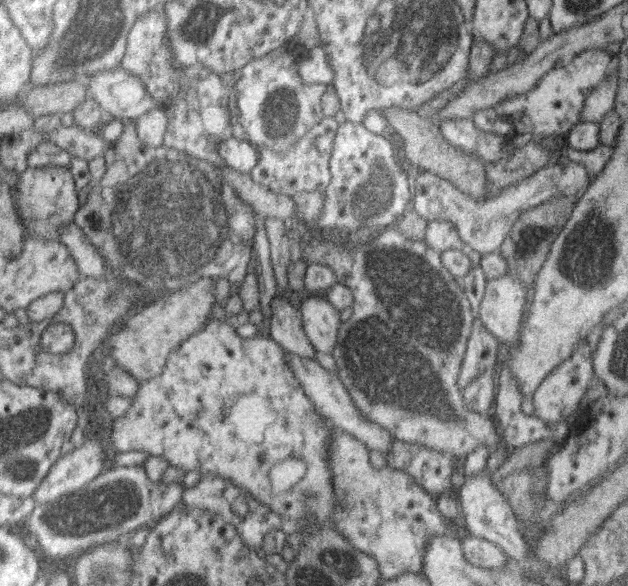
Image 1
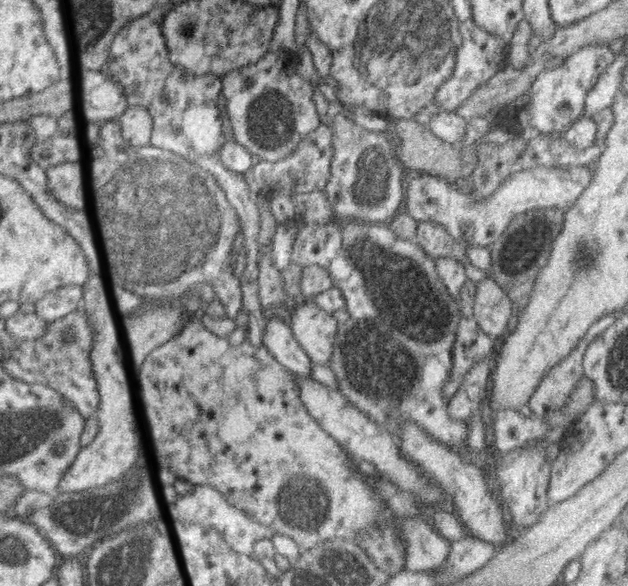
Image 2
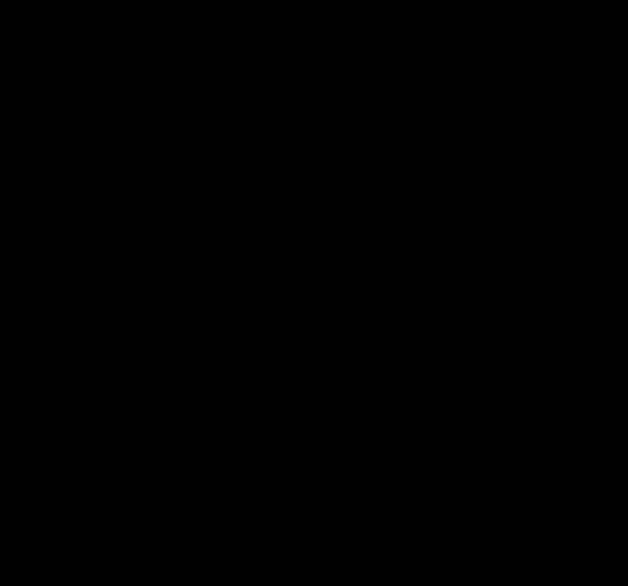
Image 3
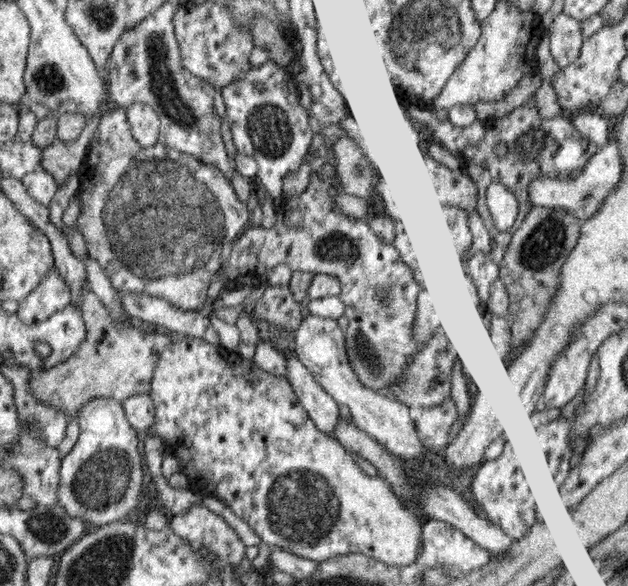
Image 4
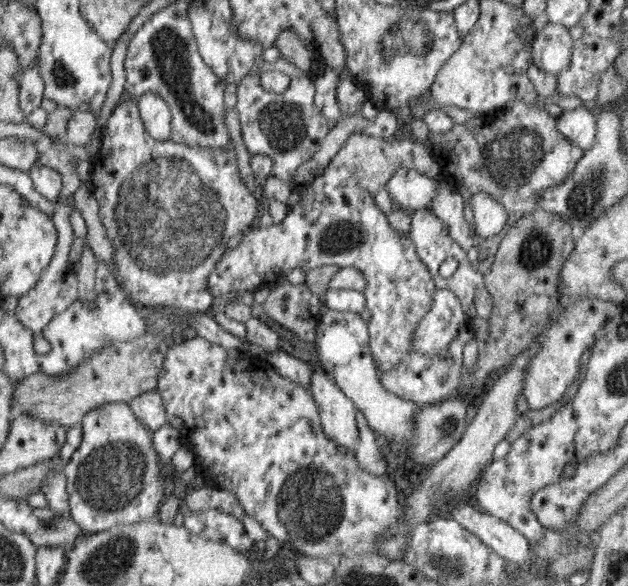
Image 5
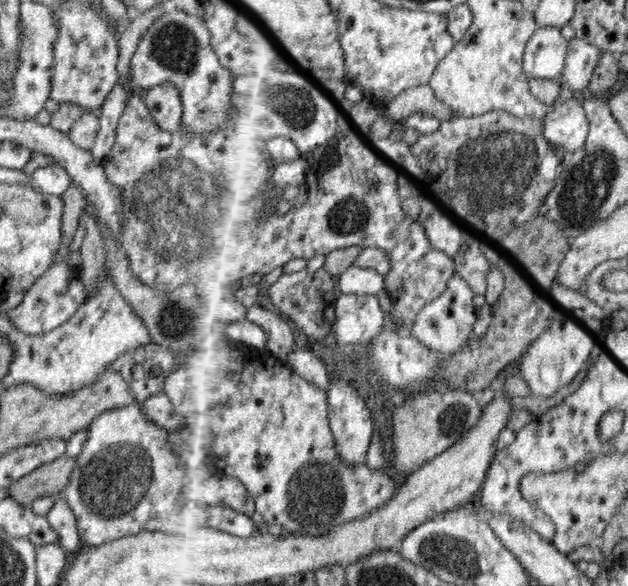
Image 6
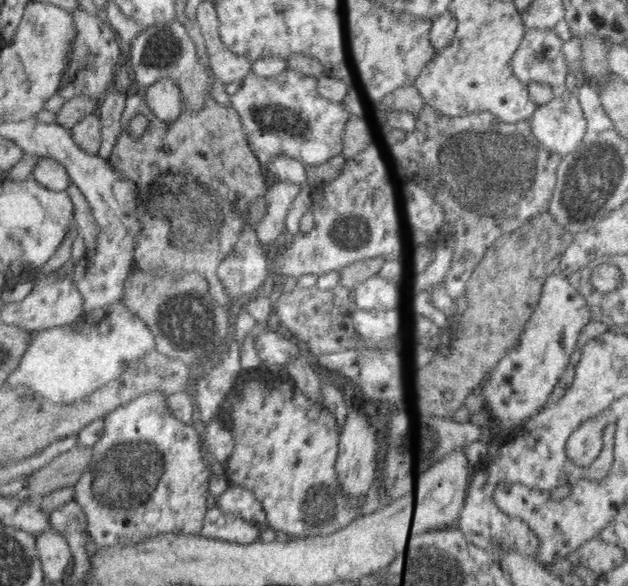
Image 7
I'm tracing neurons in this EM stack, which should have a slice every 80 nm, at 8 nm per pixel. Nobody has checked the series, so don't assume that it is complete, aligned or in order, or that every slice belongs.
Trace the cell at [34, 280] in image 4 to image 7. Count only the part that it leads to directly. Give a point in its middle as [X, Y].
[15, 227]

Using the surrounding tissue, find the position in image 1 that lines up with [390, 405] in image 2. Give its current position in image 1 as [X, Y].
[397, 403]

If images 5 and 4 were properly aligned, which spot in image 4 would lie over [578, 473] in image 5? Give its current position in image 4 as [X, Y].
[589, 468]

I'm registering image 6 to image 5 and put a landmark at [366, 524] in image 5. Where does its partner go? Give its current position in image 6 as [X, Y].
[372, 513]

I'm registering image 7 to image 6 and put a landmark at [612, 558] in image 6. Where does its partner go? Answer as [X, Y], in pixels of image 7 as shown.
[594, 570]

